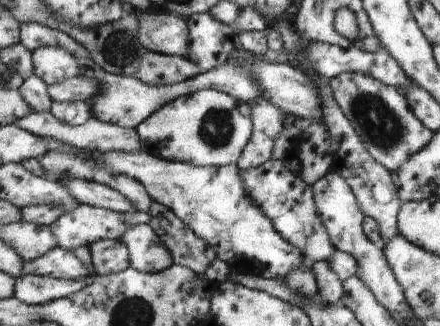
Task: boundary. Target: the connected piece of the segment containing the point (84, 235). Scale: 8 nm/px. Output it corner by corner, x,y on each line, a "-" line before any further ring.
78,204
74,210
62,214
56,222
49,226
53,231
54,239
57,239
57,245
65,250
73,252
78,246
90,247
91,243
94,243
96,240
120,240
121,235
132,224
148,224
150,218
148,212
134,211
127,214
121,214
88,204

